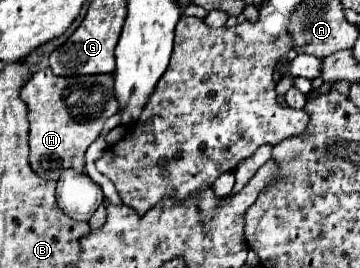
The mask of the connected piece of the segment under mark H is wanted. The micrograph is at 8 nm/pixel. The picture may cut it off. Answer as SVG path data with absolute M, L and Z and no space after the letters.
M47 69L37 71L21 89L21 99L29 107L29 163L43 179L59 179L63 169L83 171L85 151L101 135L105 121L119 111L113 91L113 75L57 77Z

